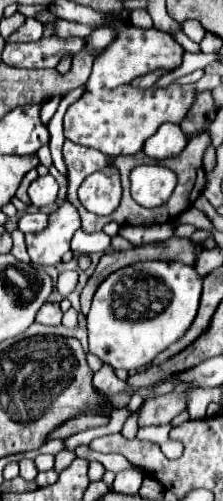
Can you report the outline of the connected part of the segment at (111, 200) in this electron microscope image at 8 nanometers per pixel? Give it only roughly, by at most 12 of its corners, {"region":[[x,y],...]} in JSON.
{"region":[[117,169],[89,175],[81,205],[109,215],[121,201]]}

